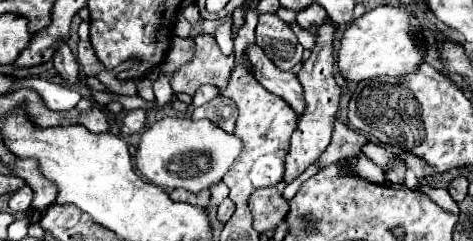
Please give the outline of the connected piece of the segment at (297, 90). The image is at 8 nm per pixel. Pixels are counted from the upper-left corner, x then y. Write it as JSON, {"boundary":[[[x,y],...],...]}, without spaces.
{"boundary":[[[257,43],[247,45],[245,53],[253,65],[257,81],[263,83],[271,93],[279,95],[287,105],[291,105],[295,113],[301,113],[305,107],[305,101],[303,101],[303,91],[297,75],[293,71],[285,73],[279,67],[273,67],[269,57],[261,47],[257,47]]]}

